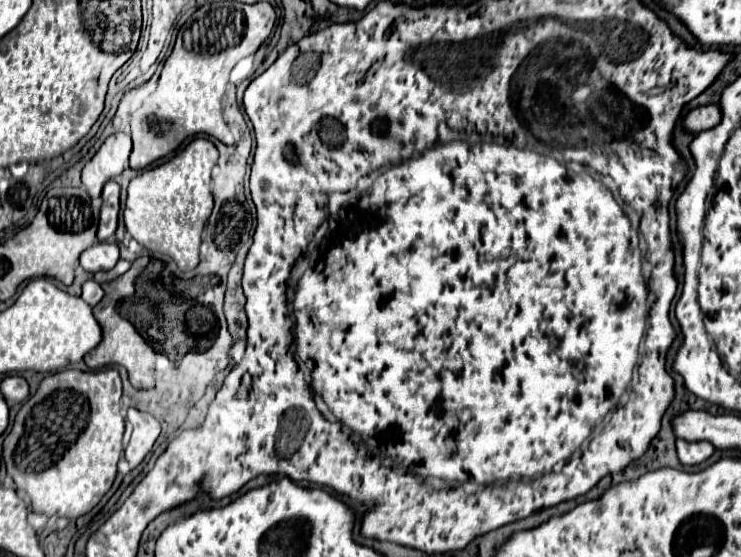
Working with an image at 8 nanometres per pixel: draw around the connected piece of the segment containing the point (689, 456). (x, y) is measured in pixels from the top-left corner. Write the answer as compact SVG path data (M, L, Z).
M678 439L676 447L678 447L678 459L680 459L682 465L698 465L698 463L706 461L714 453L712 443L708 443L708 441L688 443L684 439Z

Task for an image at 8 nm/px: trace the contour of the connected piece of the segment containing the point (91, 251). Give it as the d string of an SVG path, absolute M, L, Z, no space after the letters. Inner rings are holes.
M96 241L92 247L88 247L82 255L80 255L80 265L90 271L108 271L116 265L116 261L120 259L118 255L118 245L114 241Z

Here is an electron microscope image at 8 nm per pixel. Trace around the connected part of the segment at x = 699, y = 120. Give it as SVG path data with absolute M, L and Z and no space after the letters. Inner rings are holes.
M704 105L704 107L696 107L692 109L686 119L684 125L688 131L700 133L702 129L710 129L716 127L720 123L720 105Z

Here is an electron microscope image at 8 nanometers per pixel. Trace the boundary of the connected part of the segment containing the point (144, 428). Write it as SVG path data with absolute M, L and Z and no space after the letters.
M128 413L128 421L132 423L132 437L126 445L124 457L128 459L130 467L138 467L142 459L150 453L154 441L160 435L160 423L150 413Z

